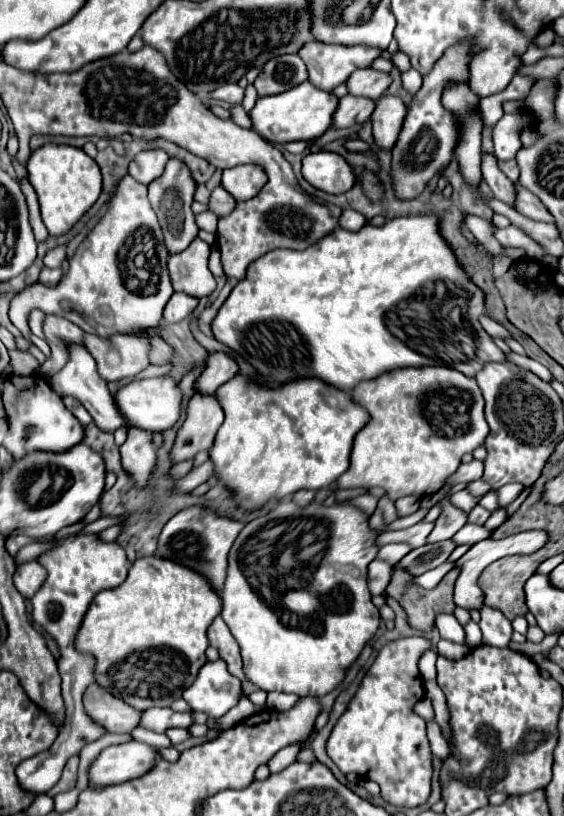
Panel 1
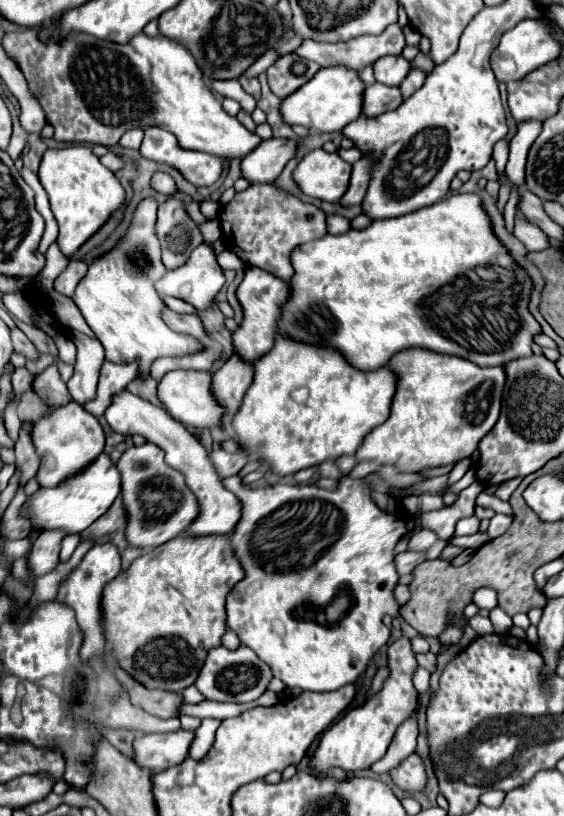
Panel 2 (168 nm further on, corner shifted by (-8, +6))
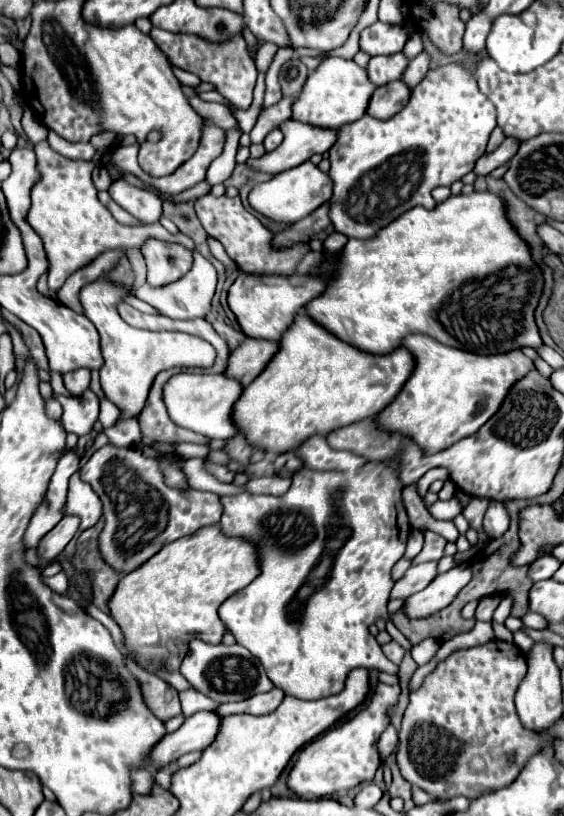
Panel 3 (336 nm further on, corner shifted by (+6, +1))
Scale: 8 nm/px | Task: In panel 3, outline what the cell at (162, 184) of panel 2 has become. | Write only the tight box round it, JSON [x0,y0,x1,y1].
[108,181,162,223]

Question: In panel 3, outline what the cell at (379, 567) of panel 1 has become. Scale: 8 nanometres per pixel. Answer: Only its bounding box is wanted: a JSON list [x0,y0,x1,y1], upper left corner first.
[412,531,446,565]

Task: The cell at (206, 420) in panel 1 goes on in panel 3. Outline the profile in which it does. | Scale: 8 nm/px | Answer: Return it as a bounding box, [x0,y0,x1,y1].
[224,339,278,387]

